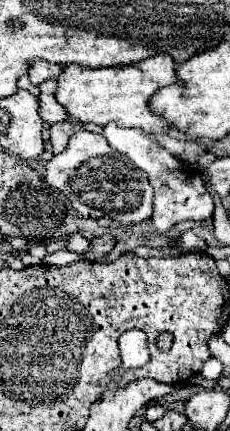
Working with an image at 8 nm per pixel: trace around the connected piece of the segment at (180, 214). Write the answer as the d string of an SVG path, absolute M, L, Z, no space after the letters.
M110 123L110 125L104 127L104 137L108 139L108 143L116 151L130 157L130 161L136 167L140 167L148 173L150 185L154 187L152 223L158 231L166 233L172 225L176 225L180 221L204 221L204 219L212 217L214 201L212 201L210 193L206 191L206 187L202 183L198 167L170 155L164 147L150 141L148 135L142 129L122 129L122 127L116 127L116 125Z

